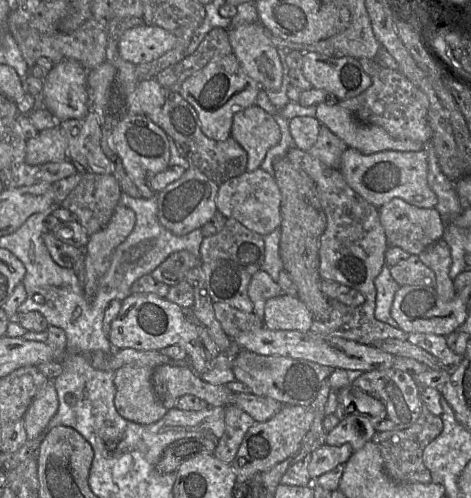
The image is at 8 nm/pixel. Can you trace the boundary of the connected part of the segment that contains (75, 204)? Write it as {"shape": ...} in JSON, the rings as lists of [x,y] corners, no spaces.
{"shape":[[[85,172],[61,206],[77,215],[77,221],[90,237],[108,225],[121,194],[121,187],[113,174]]]}

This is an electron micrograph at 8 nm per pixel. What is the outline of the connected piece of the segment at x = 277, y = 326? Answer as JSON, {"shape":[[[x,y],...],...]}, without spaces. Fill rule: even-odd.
{"shape":[[[281,294],[266,302],[262,322],[270,330],[308,332],[313,320],[310,311],[298,297]]]}

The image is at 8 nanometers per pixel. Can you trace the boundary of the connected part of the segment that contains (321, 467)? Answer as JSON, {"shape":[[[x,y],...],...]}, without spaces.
{"shape":[[[350,444],[340,447],[323,445],[310,454],[308,473],[312,481],[319,476],[335,469],[338,465],[345,465],[354,450]]]}

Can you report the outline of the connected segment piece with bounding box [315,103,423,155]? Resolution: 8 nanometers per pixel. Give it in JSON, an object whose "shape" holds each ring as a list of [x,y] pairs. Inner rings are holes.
{"shape":[[[339,103],[316,105],[315,118],[344,141],[348,148],[355,148],[365,155],[387,150],[411,152],[423,148],[420,142],[396,139],[382,127],[360,121]]]}

